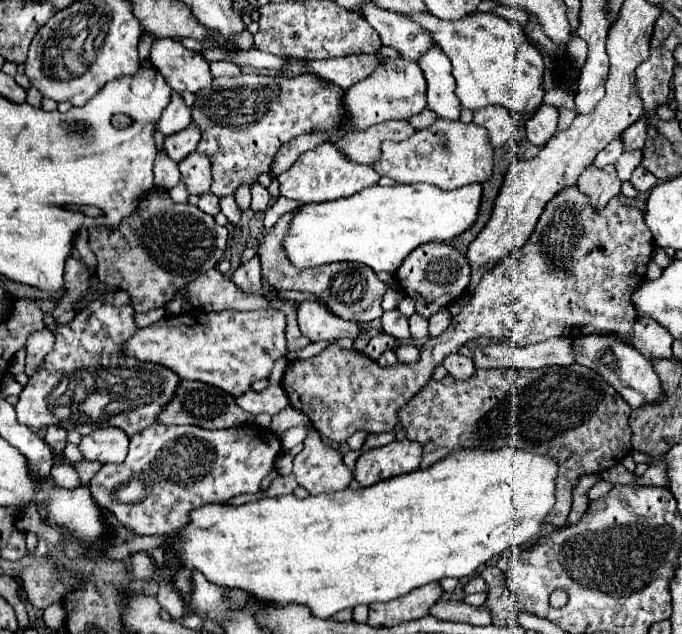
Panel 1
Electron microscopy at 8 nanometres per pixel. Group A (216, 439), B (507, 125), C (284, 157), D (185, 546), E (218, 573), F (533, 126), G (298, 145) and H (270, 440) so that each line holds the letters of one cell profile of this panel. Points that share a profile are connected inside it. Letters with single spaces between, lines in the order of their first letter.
A H
B
C G
D E
F

